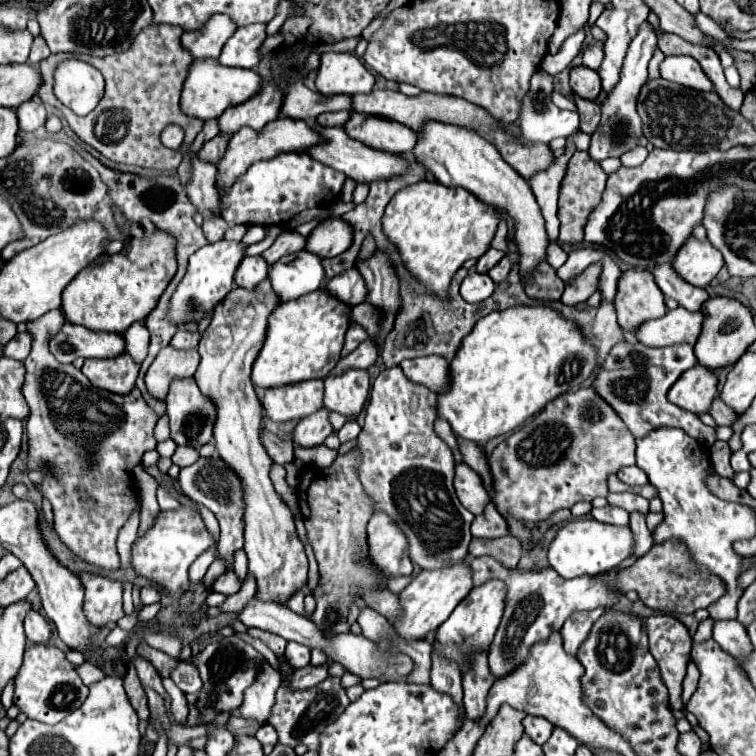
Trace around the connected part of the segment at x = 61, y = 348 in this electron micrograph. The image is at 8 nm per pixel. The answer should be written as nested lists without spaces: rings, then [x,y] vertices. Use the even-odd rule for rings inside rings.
[[[65,322],[61,332],[51,340],[51,348],[63,364],[71,364],[75,358],[117,358],[125,352],[125,338],[123,334],[93,332]]]

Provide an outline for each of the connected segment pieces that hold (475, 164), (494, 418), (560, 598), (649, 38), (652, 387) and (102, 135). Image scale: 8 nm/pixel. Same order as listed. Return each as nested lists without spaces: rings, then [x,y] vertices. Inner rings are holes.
[[[425,122],[417,132],[417,144],[413,148],[415,160],[429,170],[441,184],[445,186],[461,186],[485,200],[487,204],[505,210],[515,220],[515,238],[519,244],[519,266],[521,276],[529,274],[541,260],[545,260],[545,248],[549,244],[545,232],[545,220],[541,216],[541,208],[527,184],[491,146],[485,138],[475,134],[475,130],[467,130],[453,124],[443,122]]]
[[[547,304],[537,306],[511,306],[499,312],[483,316],[471,334],[463,338],[453,362],[451,362],[451,386],[445,394],[439,394],[437,416],[447,418],[453,434],[485,444],[487,440],[521,426],[529,416],[545,408],[549,400],[559,394],[579,390],[583,382],[597,368],[597,348],[585,338],[581,328],[563,318],[561,312]]]
[[[491,556],[475,558],[471,562],[471,568],[473,568],[475,586],[479,586],[491,578],[499,578],[507,584],[505,614],[503,614],[499,630],[493,638],[493,650],[489,650],[489,668],[495,678],[501,678],[507,672],[511,672],[515,666],[519,666],[527,658],[529,646],[533,642],[547,640],[551,630],[559,630],[563,626],[563,622],[567,620],[567,616],[571,616],[575,610],[611,608],[623,596],[619,592],[619,584],[617,584],[617,572],[619,572],[617,568],[613,568],[605,574],[579,576],[579,578],[571,578],[571,580],[561,578],[551,568],[545,568],[539,572],[519,572],[517,568],[509,570]]]
[[[647,20],[639,26],[637,36],[629,44],[619,82],[615,84],[615,88],[611,88],[605,94],[605,98],[601,102],[601,122],[599,122],[597,130],[591,134],[591,142],[589,142],[589,150],[587,150],[589,156],[595,158],[597,162],[611,158],[611,156],[615,156],[615,158],[623,156],[625,152],[633,150],[637,146],[639,138],[643,136],[643,122],[637,114],[637,94],[639,94],[641,86],[647,82],[647,64],[649,64],[655,48],[657,48],[657,36]]]
[[[619,342],[603,362],[603,368],[597,374],[595,390],[601,398],[611,402],[615,410],[619,410],[619,416],[631,430],[635,438],[643,438],[647,432],[659,428],[659,426],[675,426],[683,428],[689,436],[699,440],[703,446],[711,448],[717,440],[715,428],[705,426],[699,416],[679,410],[679,406],[673,406],[667,400],[667,390],[677,382],[677,378],[693,368],[697,364],[697,358],[693,354],[691,344],[677,344],[669,348],[647,348],[643,344],[629,344]]]
[[[151,24],[139,32],[139,36],[131,44],[131,48],[125,52],[105,56],[105,58],[79,54],[77,58],[99,68],[107,82],[105,96],[101,98],[97,108],[87,116],[75,116],[53,94],[55,66],[67,58],[75,58],[75,54],[65,54],[65,52],[51,54],[49,58],[45,58],[39,64],[43,84],[39,86],[37,94],[45,104],[51,104],[57,110],[61,110],[63,116],[67,118],[69,126],[73,128],[73,132],[83,142],[87,142],[89,146],[99,150],[103,156],[107,156],[109,160],[173,172],[181,164],[183,156],[189,152],[189,144],[195,140],[195,136],[199,134],[199,130],[203,126],[203,122],[199,118],[185,116],[179,108],[181,88],[187,78],[189,64],[193,62],[191,54],[181,46],[181,34],[183,34],[183,30],[179,26]],[[167,124],[179,124],[185,130],[185,142],[179,150],[165,148],[159,140],[159,134]]]

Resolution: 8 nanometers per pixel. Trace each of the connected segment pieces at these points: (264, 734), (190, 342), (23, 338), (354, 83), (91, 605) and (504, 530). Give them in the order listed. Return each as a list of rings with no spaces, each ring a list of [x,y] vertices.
[[[269,724],[261,726],[261,728],[257,730],[255,738],[257,738],[261,744],[277,744],[277,734],[275,734],[275,728],[273,728],[273,726],[269,726]]]
[[[177,330],[173,340],[171,340],[171,346],[175,346],[177,350],[183,350],[183,348],[197,348],[197,342],[199,342],[201,334],[199,330],[197,332],[189,332],[189,330]]]
[[[19,332],[5,346],[5,354],[15,360],[25,360],[29,356],[29,352],[31,352],[31,334],[27,334],[27,332]]]
[[[349,52],[321,54],[315,86],[321,94],[369,94],[375,78],[365,64]]]
[[[83,572],[81,582],[85,586],[83,610],[87,614],[89,624],[103,628],[107,622],[117,622],[125,616],[121,582],[91,572]]]
[[[489,502],[487,508],[483,510],[483,514],[475,516],[475,520],[471,524],[471,532],[477,538],[501,538],[501,536],[509,534],[509,528],[507,528],[505,518],[497,512],[495,504]]]

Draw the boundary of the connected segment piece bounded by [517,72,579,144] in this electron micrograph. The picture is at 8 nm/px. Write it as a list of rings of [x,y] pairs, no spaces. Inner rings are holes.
[[[535,72],[531,90],[523,100],[523,110],[517,120],[521,134],[529,142],[549,144],[553,138],[571,136],[579,130],[579,114],[573,110],[559,110],[551,102],[553,76]]]

